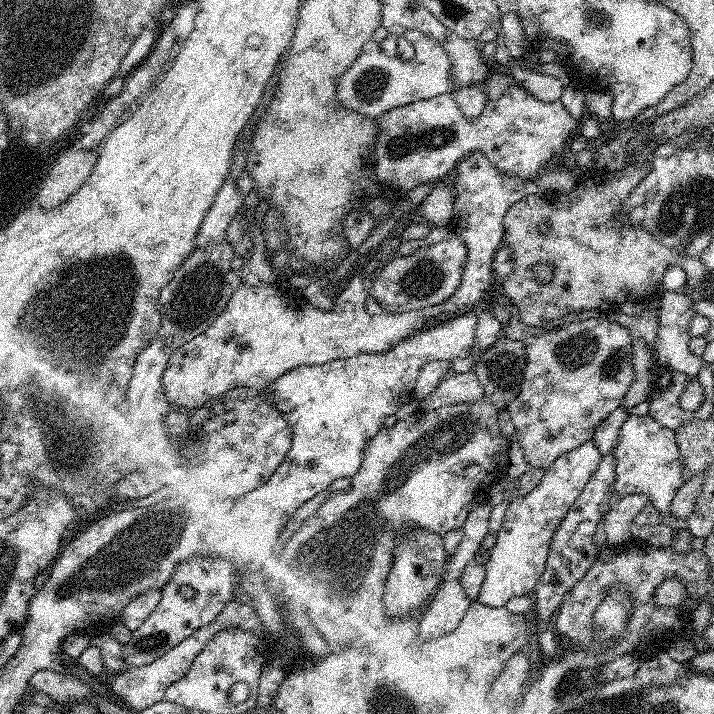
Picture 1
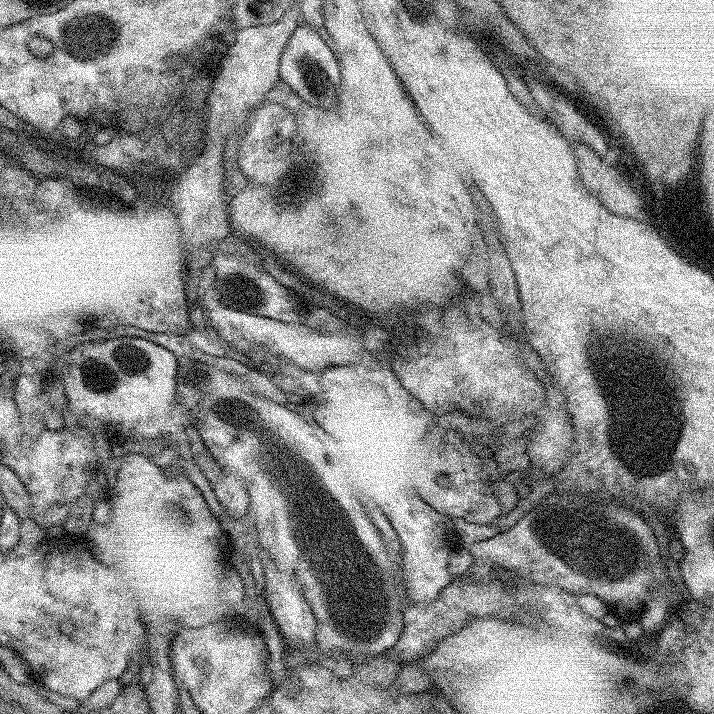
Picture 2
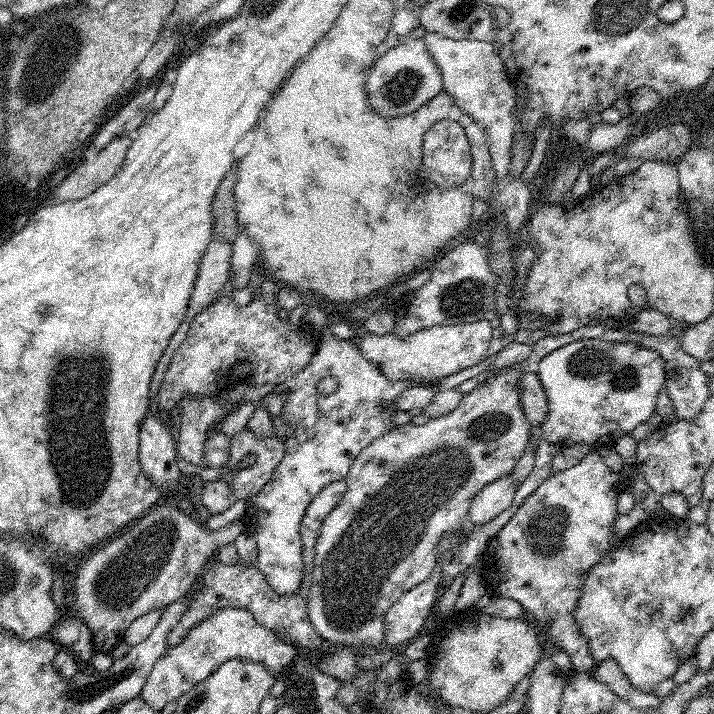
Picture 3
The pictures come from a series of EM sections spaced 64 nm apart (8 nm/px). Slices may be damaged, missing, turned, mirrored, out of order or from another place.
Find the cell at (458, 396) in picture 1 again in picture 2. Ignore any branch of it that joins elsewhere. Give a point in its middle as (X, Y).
(259, 382)

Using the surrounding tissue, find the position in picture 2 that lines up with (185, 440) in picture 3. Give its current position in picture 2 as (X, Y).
(516, 451)

